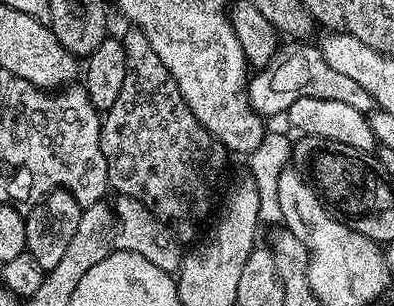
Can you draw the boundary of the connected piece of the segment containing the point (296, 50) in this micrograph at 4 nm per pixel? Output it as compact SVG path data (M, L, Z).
M290 41L279 46L278 52L266 67L257 68L249 76L249 97L252 107L262 117L268 115L281 116L292 105L292 101L300 101L300 97L316 97L324 101L344 101L344 105L352 105L352 109L363 113L375 110L376 104L372 93L352 81L345 73L332 69L328 61L324 61L321 50L317 46L309 47L306 41Z

